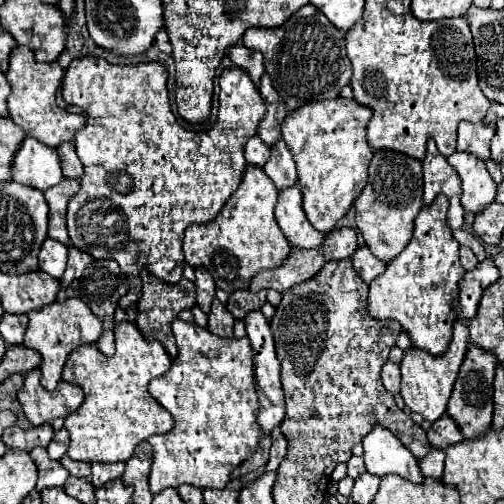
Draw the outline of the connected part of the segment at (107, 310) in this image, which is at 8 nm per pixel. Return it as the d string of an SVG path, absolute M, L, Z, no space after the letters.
M101 260L93 262L85 268L81 280L81 300L93 310L95 316L103 320L103 336L97 342L97 348L105 356L115 354L115 340L113 340L113 314L117 310L117 302L121 296L127 294L129 284L119 270L115 260Z

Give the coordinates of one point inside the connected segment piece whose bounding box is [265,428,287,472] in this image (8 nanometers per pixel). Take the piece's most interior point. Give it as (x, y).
(278, 448)

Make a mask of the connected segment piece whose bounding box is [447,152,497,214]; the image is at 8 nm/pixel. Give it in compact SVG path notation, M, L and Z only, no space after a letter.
M455 152L447 158L447 162L457 170L461 178L461 204L467 212L479 214L491 202L495 202L497 184L489 176L483 160L477 160L477 156L465 156L465 152Z

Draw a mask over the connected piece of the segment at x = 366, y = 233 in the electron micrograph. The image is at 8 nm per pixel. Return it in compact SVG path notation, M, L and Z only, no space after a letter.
M377 152L369 166L369 180L361 196L355 200L357 228L361 230L367 248L381 262L391 262L409 244L413 224L423 208L423 174L421 162L399 152Z

